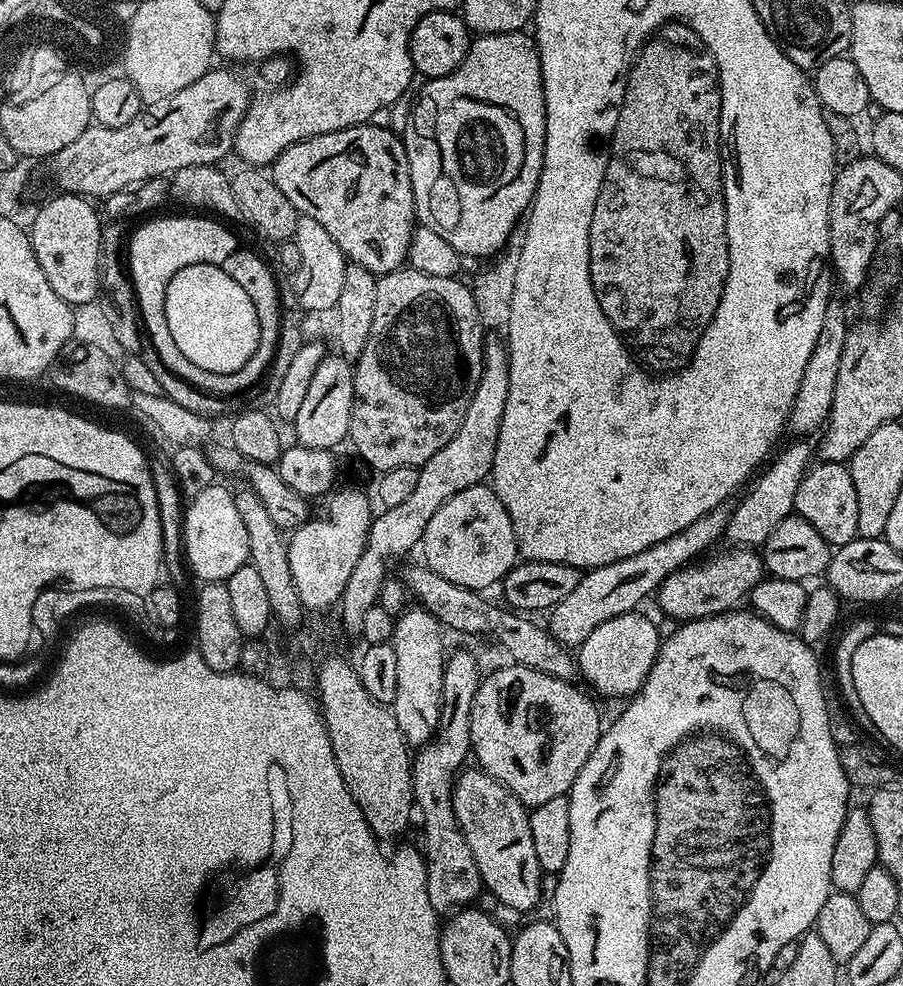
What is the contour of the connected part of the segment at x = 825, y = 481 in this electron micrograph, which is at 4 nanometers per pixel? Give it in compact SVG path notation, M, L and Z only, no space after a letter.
M827 462L809 467L798 486L794 512L795 515L806 518L806 522L810 522L810 526L814 526L814 530L818 530L818 534L822 534L830 546L849 544L855 540L858 530L858 494L854 490L851 467L847 463Z

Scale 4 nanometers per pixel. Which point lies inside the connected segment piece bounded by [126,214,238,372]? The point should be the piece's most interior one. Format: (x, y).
(159, 248)

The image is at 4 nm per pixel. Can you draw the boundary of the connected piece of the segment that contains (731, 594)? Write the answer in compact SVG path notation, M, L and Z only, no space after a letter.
M730 548L728 552L709 558L680 568L664 579L657 589L659 606L676 621L700 620L731 611L743 597L751 595L754 586L764 578L763 557L753 549Z

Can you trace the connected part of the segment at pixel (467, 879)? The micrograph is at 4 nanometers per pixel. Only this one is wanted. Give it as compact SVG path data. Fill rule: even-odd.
M456 652L447 657L444 662L444 673L442 674L442 702L440 703L440 721L436 727L436 735L428 741L427 744L421 744L415 749L414 755L411 757L412 762L412 799L415 807L418 809L418 816L420 812L420 820L424 823L424 844L422 843L422 855L424 858L424 865L426 866L426 894L430 894L430 906L438 914L451 914L459 909L469 907L481 895L482 881L480 878L480 871L474 862L474 854L470 854L470 846L466 846L466 838L464 831L458 826L456 815L454 814L454 806L452 805L452 785L455 784L458 773L461 771L464 759L469 759L472 751L472 739L470 738L470 710L472 709L472 699L478 690L482 679L482 671L480 672L480 664L476 661L476 656L472 652Z

